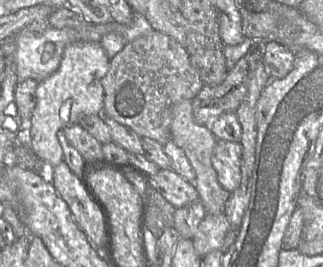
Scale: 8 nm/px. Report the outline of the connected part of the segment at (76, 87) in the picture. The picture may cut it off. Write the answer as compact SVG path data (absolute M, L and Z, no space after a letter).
M79 42L68 45L62 55L58 69L48 78L38 82L36 89L36 106L32 112L31 128L26 136L26 144L30 146L35 155L52 168L63 161L63 150L57 139L58 131L66 126L79 124L79 120L86 115L102 114L104 107L103 78L109 69L109 58L99 42Z

